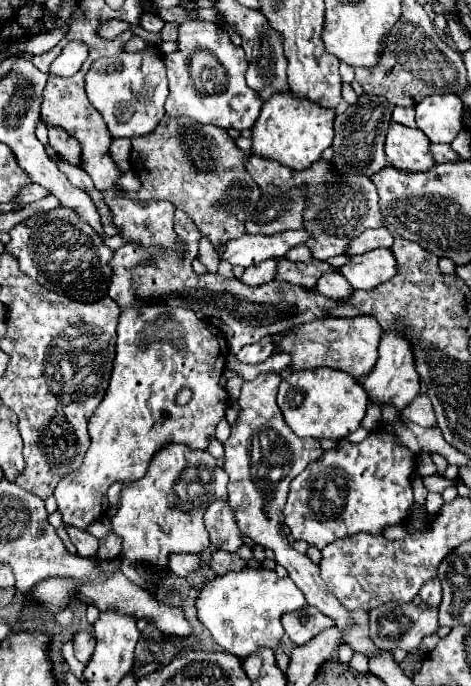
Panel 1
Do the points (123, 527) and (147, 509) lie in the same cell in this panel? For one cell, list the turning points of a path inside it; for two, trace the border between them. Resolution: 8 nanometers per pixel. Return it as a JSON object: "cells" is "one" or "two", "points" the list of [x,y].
{"cells":"one","points":[[137,523]]}

